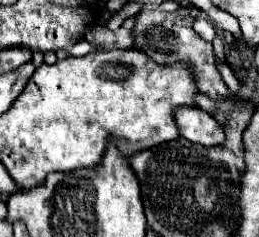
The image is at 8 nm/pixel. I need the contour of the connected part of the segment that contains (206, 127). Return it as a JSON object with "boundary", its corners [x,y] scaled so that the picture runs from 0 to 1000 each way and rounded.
{"boundary":[[[699,451],[676,477],[676,511],[699,578],[730,586],[737,603],[768,603],[799,620],[869,603],[861,536],[768,451]]]}

